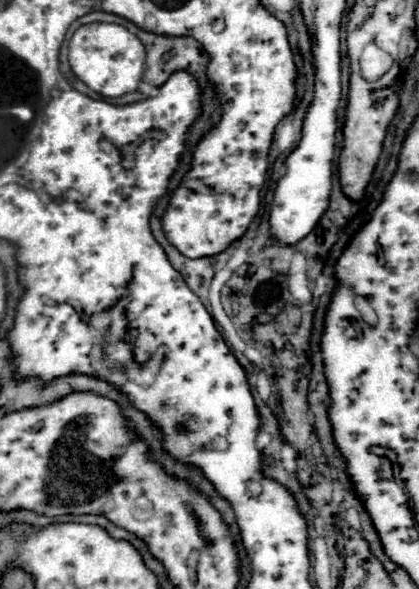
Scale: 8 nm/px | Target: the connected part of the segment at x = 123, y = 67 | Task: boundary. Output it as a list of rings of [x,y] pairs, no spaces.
[[[91,23],[75,31],[69,43],[69,64],[73,73],[103,97],[119,97],[137,89],[143,75],[145,49],[123,25]]]

